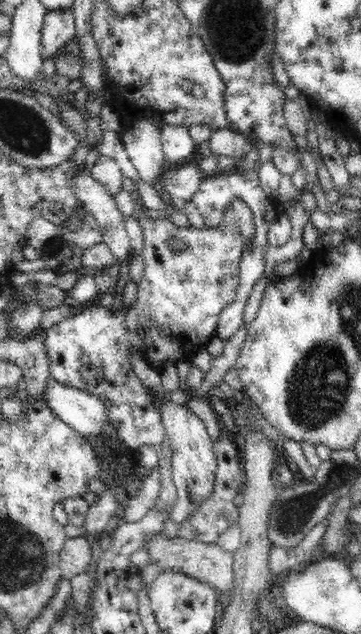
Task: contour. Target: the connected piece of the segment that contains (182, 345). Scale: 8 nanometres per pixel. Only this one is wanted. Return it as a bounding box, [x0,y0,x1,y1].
[45,195,255,449]

